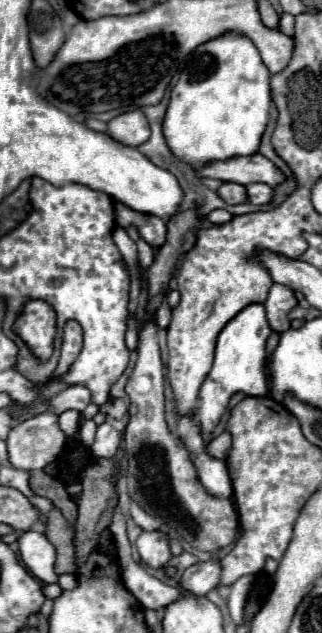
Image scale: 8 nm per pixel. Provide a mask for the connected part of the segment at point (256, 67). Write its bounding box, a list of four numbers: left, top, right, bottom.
[164,32,270,166]

